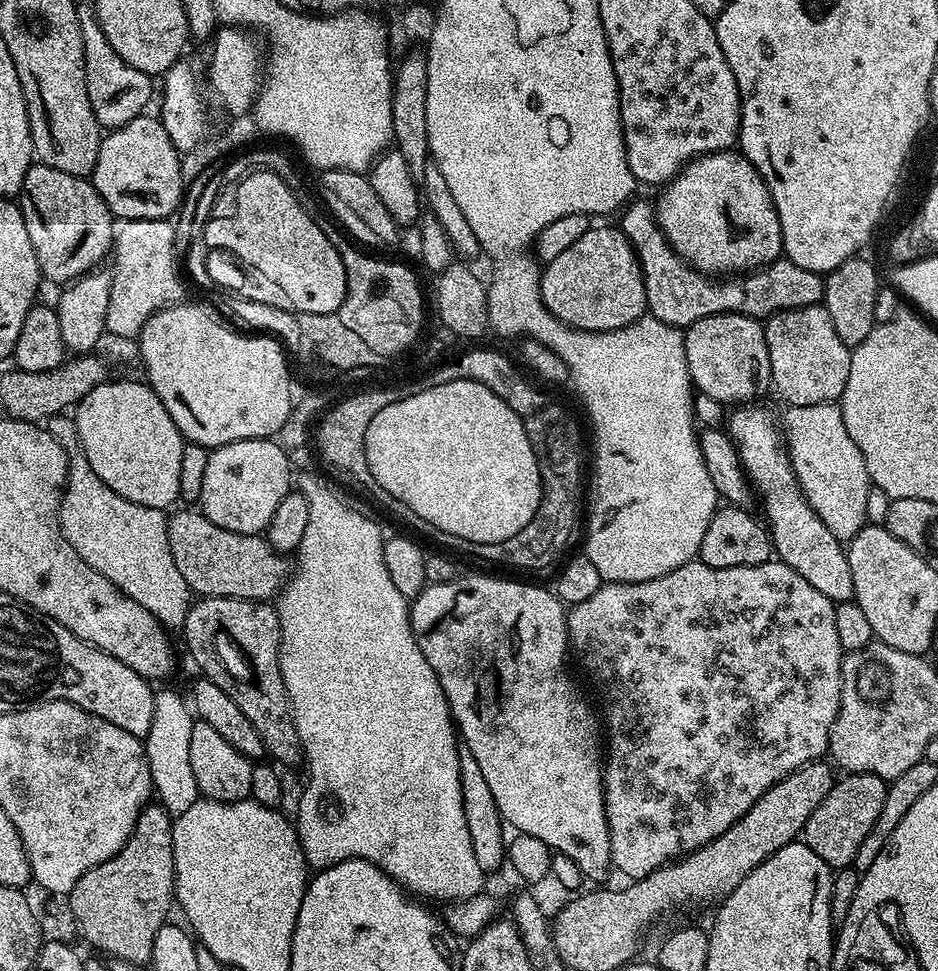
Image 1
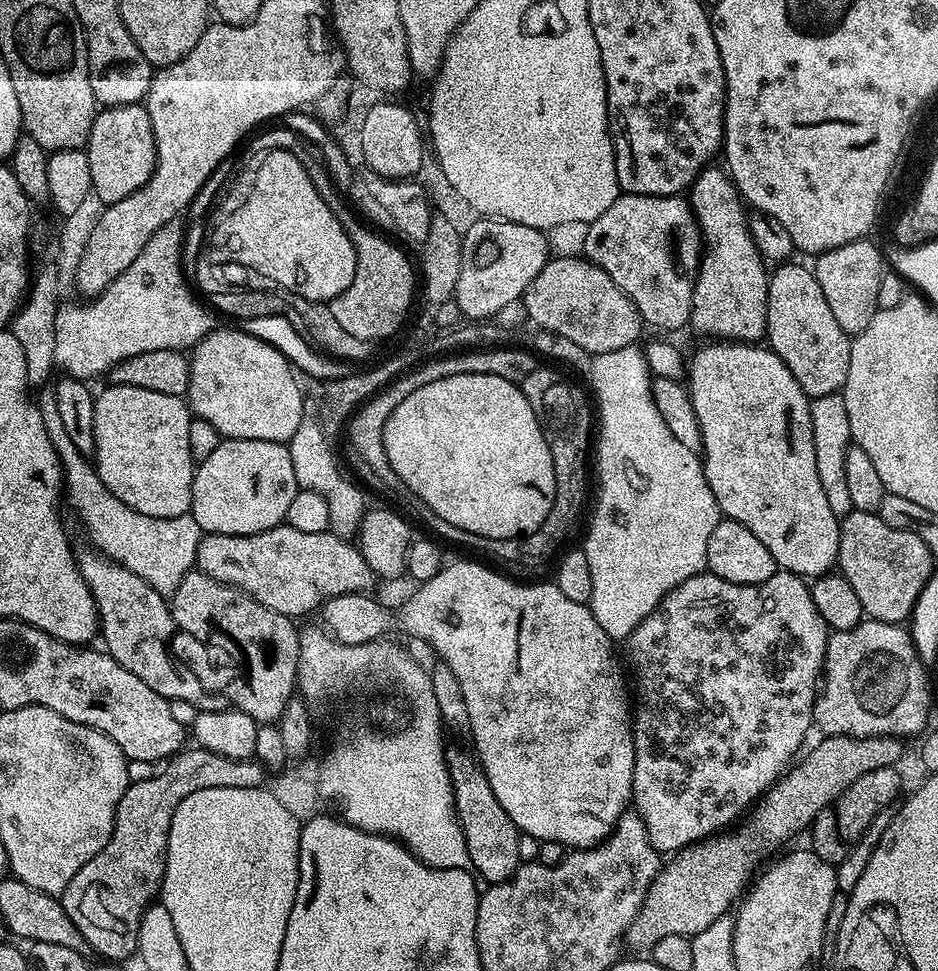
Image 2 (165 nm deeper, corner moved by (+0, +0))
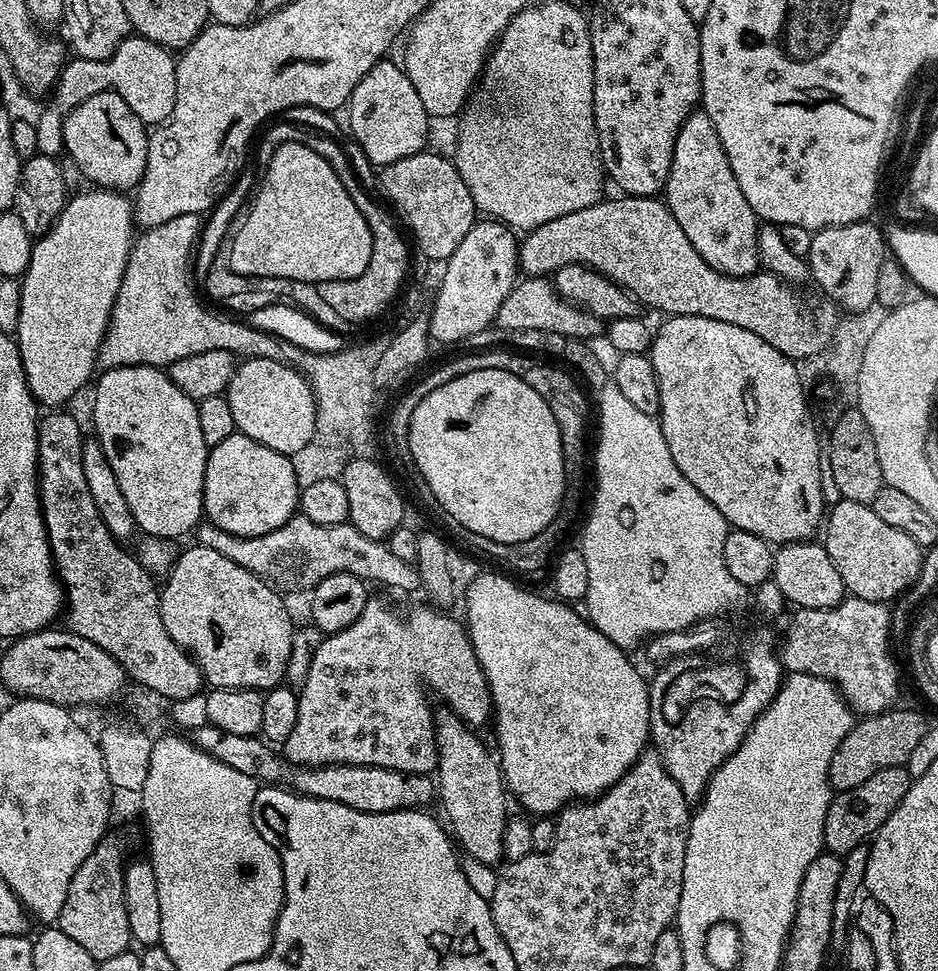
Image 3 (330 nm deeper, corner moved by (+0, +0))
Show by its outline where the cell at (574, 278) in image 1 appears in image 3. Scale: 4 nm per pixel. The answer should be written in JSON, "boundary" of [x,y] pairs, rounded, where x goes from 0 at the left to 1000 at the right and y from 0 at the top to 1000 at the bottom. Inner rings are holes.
{"boundary":[[[564,284],[555,287],[549,297],[539,303],[535,315],[531,315],[528,333],[544,340],[584,340],[612,350],[630,351],[630,346],[641,345],[642,331],[638,325],[630,325],[622,317],[602,309],[593,301],[593,294],[579,284]]]}

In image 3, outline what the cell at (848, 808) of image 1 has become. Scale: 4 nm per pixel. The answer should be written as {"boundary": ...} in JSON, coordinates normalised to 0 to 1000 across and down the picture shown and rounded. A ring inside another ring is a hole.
{"boundary":[[[949,789],[945,793],[936,793],[929,801],[923,801],[919,809],[910,809],[901,816],[891,816],[884,823],[881,834],[881,851],[878,852],[878,871],[882,876],[899,884],[916,869],[929,866],[934,856],[953,838],[953,834],[966,822],[966,814],[970,814],[973,801],[967,791]]]}

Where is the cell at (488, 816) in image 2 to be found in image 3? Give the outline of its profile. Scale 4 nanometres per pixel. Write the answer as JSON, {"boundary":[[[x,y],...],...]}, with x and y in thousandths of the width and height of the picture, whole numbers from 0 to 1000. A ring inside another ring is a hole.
{"boundary":[[[473,727],[464,734],[465,794],[467,828],[478,839],[481,860],[498,881],[515,890],[532,891],[537,886],[537,860],[544,839],[544,817],[526,771],[507,759],[509,751],[500,748],[481,729]]]}

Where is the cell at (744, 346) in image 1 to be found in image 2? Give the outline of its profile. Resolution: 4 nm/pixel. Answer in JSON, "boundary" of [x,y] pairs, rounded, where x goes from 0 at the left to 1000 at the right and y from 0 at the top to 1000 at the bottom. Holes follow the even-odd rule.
{"boundary":[[[756,171],[747,175],[747,177],[743,179],[742,185],[738,188],[736,195],[738,220],[742,223],[744,242],[748,248],[746,274],[740,285],[740,291],[738,295],[738,318],[733,324],[736,338],[739,338],[744,345],[751,346],[746,348],[758,348],[763,352],[810,352],[816,349],[819,341],[819,285],[821,280],[820,277],[814,277],[814,275],[817,275],[817,269],[814,265],[811,264],[808,256],[806,256],[806,250],[804,249],[804,245],[797,236],[800,222],[799,219],[793,219],[793,214],[795,215],[794,207],[791,205],[789,199],[786,198],[785,191],[780,188],[780,182],[776,180],[775,176],[773,176],[771,172],[763,172],[764,171]]]}

